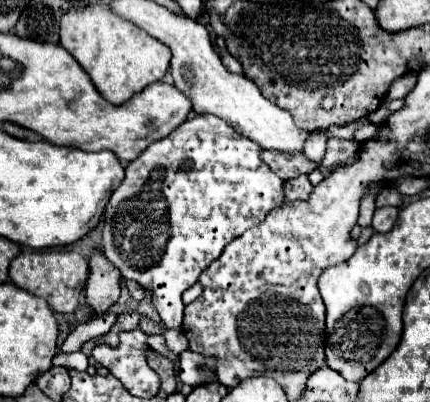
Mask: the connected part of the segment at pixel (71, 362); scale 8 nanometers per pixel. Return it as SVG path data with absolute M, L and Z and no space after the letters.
M77 351L77 353L59 353L59 355L55 355L53 361L55 361L55 365L63 365L67 369L77 369L77 371L85 371L89 367L89 363L87 363L89 359L81 351Z

